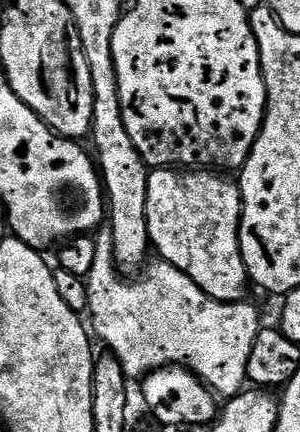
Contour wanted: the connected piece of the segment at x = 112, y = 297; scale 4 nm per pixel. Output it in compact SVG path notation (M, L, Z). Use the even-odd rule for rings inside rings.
M101 228L96 231L95 237L95 264L91 264L91 272L84 279L89 297L87 314L93 317L92 333L96 337L98 334L109 345L106 346L108 353L115 355L119 364L123 364L125 377L141 380L158 366L183 366L222 399L234 398L246 389L247 359L251 356L255 336L263 328L263 322L249 300L220 302L212 299L195 284L191 276L162 260L150 261L136 276L122 276L113 261L111 232L108 228Z

